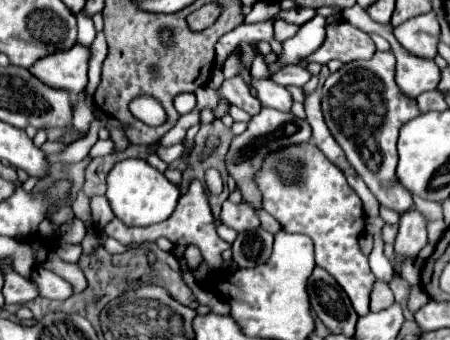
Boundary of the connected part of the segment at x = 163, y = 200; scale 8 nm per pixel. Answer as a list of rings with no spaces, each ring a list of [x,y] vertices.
[[[122,160],[118,162],[110,174],[108,174],[108,190],[106,198],[110,202],[110,208],[118,220],[122,220],[126,226],[150,226],[164,222],[164,218],[170,218],[174,212],[180,188],[166,180],[162,172],[148,166],[144,160]]]

